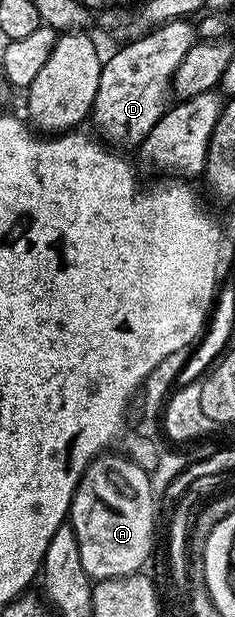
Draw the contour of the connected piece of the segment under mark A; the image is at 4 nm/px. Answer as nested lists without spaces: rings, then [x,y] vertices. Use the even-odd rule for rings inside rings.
[[[107,452],[90,462],[71,501],[69,524],[77,536],[77,548],[81,552],[81,568],[95,582],[107,578],[120,578],[126,574],[138,574],[144,569],[147,557],[155,546],[155,503],[151,493],[151,475],[138,466],[129,456]]]

